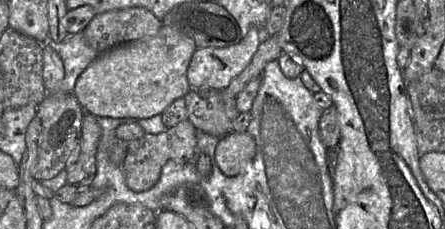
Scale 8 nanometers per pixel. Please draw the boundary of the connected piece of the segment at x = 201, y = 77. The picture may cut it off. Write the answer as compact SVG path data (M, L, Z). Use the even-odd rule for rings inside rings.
M253 26L234 46L197 49L187 70L191 89L224 90L248 66L259 44L259 28Z

